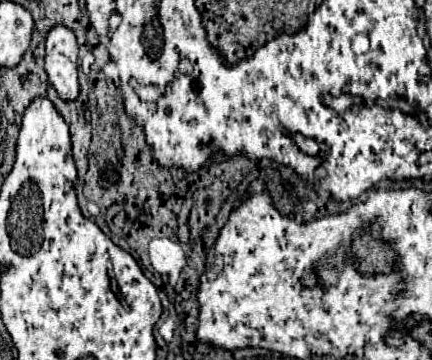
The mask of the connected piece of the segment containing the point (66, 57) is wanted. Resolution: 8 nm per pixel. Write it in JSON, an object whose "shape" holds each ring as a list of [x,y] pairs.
{"shape":[[[56,25],[46,37],[46,73],[62,99],[78,95],[78,43],[66,25]]]}

